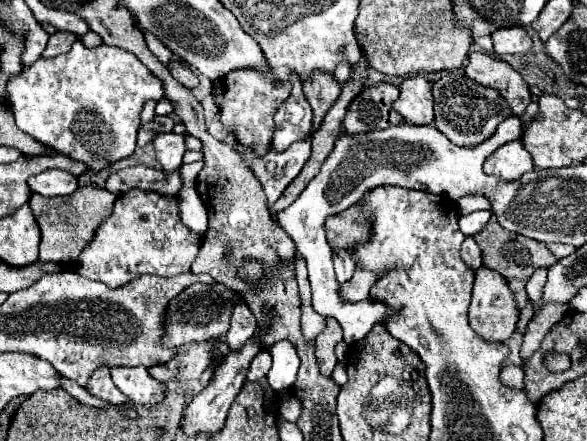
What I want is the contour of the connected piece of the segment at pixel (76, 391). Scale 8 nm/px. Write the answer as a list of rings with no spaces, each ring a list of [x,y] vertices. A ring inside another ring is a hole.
[[[61,376],[61,387],[66,390],[69,394],[79,400],[81,403],[95,406],[97,408],[109,408],[113,406],[109,402],[105,402],[91,394],[89,394],[85,389],[81,388],[77,382],[74,380],[65,378]]]

